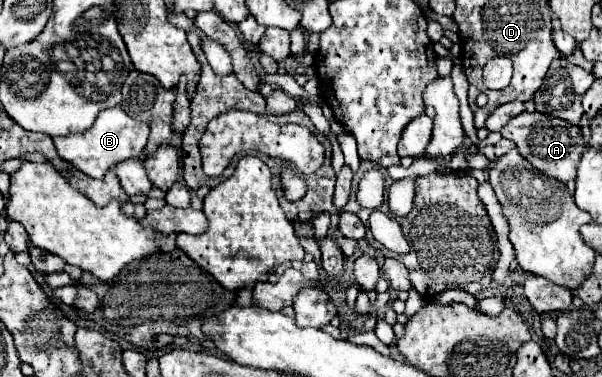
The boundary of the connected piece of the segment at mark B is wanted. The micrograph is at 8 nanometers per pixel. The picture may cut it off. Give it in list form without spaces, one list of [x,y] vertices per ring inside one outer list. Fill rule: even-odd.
[[[116,105],[112,109],[100,111],[100,115],[96,117],[92,129],[88,129],[86,133],[56,137],[54,145],[56,145],[56,151],[58,151],[58,155],[62,159],[70,161],[80,171],[84,171],[86,175],[90,175],[94,179],[102,179],[112,165],[116,165],[116,163],[120,163],[124,159],[130,159],[130,157],[140,157],[142,159],[148,133],[150,133],[148,123],[132,119],[130,115],[124,113],[124,109],[120,105]]]

